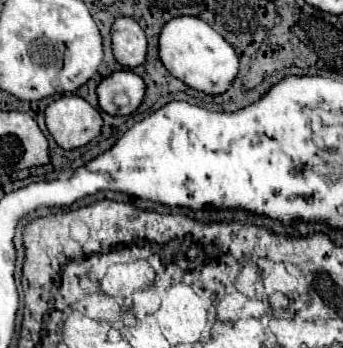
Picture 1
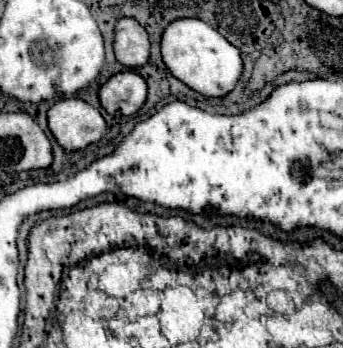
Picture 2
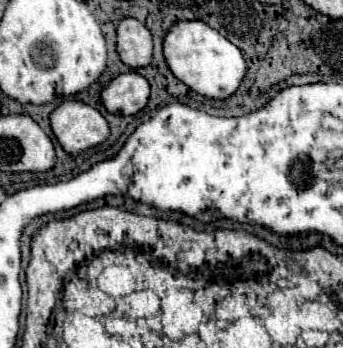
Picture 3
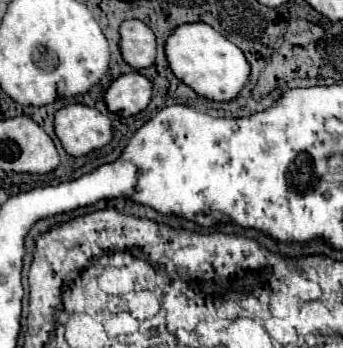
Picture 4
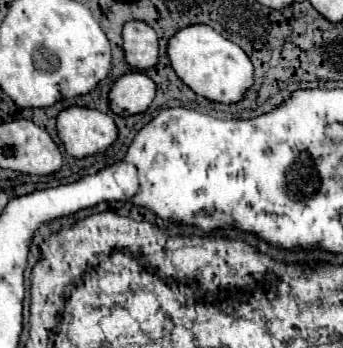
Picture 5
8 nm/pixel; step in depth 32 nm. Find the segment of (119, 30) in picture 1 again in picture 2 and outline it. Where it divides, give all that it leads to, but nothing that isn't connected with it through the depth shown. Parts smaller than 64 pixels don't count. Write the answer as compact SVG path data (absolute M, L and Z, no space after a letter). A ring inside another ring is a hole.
M120 18L114 26L116 60L128 68L138 68L148 62L150 42L146 30L134 18Z

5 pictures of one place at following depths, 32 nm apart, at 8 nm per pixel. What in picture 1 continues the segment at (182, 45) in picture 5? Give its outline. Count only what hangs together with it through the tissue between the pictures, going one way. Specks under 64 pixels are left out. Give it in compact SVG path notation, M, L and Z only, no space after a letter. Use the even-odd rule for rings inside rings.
M176 16L164 24L158 40L158 56L174 78L204 94L220 94L228 90L238 72L238 56L234 48L196 16Z

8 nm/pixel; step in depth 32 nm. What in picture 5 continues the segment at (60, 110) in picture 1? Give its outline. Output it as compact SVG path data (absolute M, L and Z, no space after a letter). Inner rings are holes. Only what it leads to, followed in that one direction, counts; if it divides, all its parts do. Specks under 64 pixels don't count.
M84 106L62 110L56 118L56 130L66 152L74 158L92 156L108 148L118 136L112 116Z

